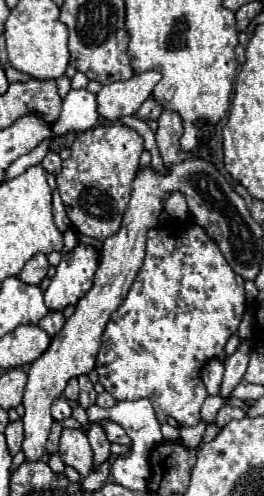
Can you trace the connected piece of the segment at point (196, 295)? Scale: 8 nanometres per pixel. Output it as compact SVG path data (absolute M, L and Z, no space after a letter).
M193 220L175 222L159 232L149 230L143 266L127 298L119 310L111 314L103 332L103 346L95 364L99 382L117 400L151 400L159 422L175 418L181 426L195 426L201 420L199 410L207 398L207 390L201 380L201 368L209 360L223 362L227 358L225 344L237 332L245 312L243 284L243 278L233 274L217 244Z

